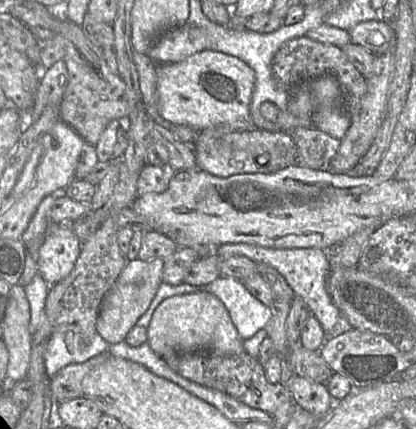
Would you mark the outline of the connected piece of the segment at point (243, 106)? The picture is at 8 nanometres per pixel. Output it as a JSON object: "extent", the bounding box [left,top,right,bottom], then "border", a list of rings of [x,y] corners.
{"extent":[157,49,261,132],"border":[[[205,49],[182,61],[157,65],[157,109],[160,116],[168,122],[197,130],[216,125],[228,125],[234,132],[261,130],[255,126],[250,114],[254,83],[254,71],[244,61],[232,55]]]}

